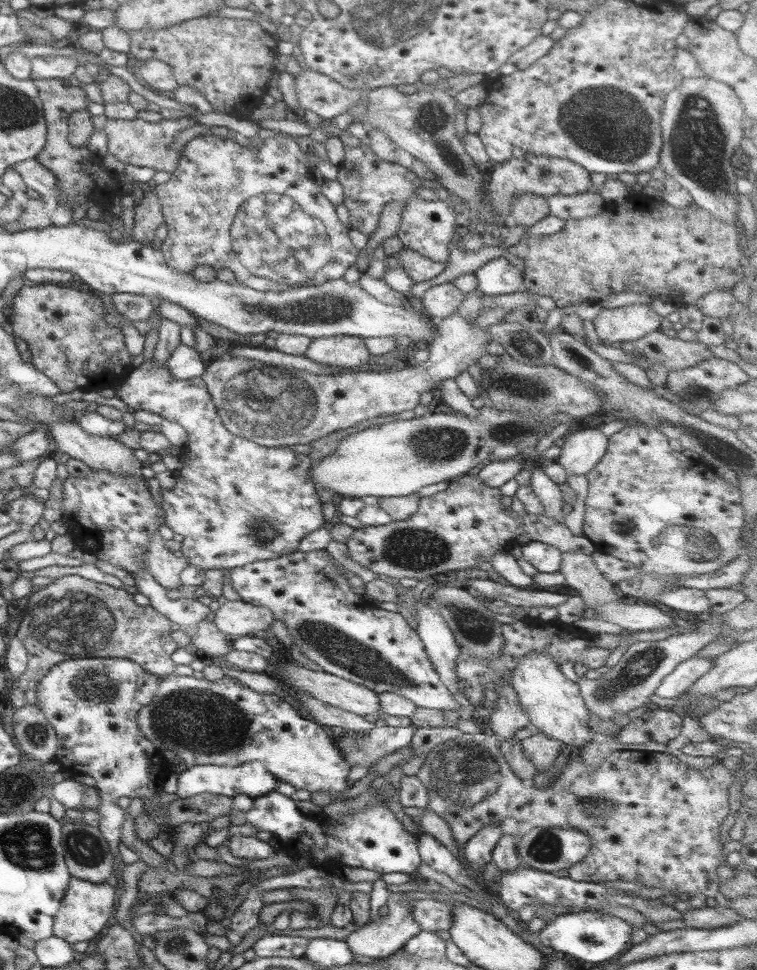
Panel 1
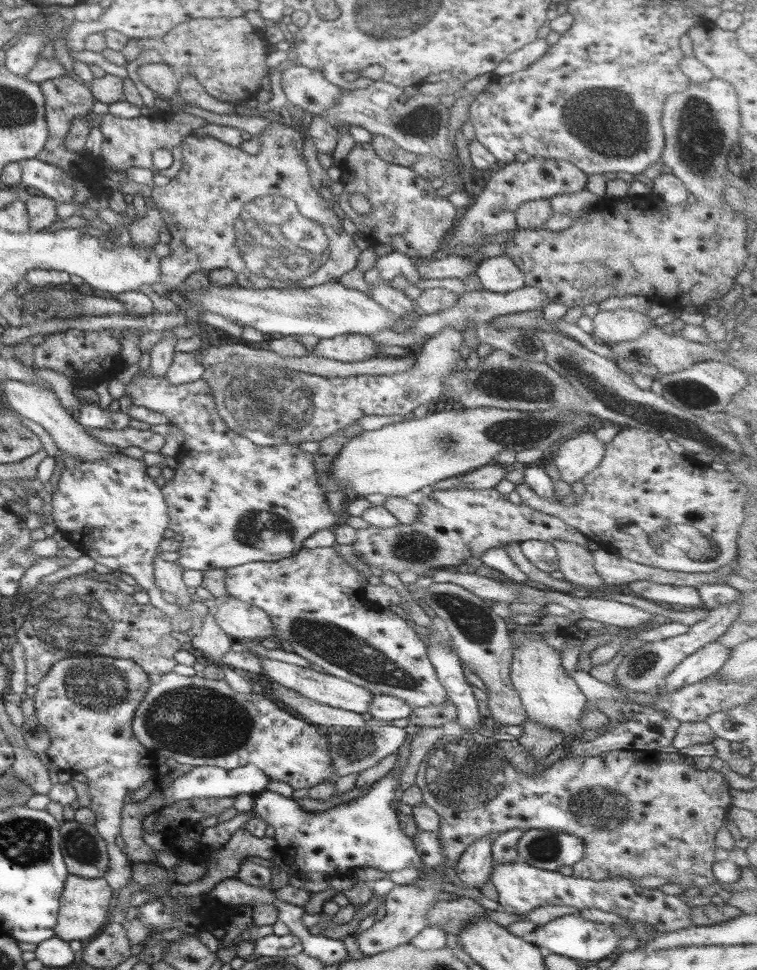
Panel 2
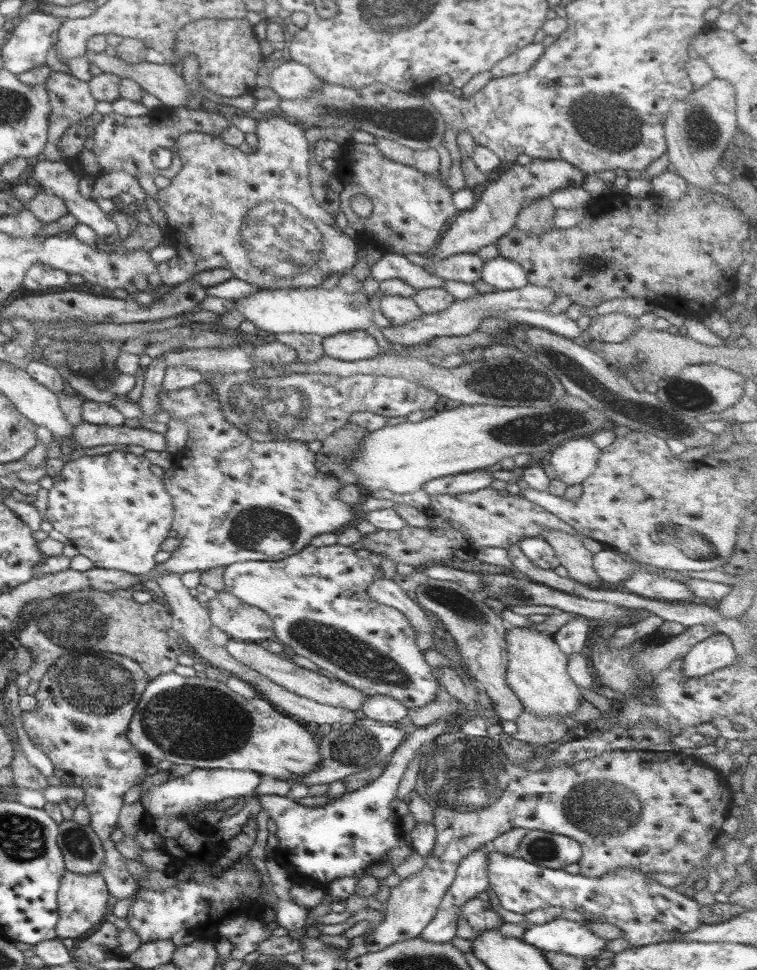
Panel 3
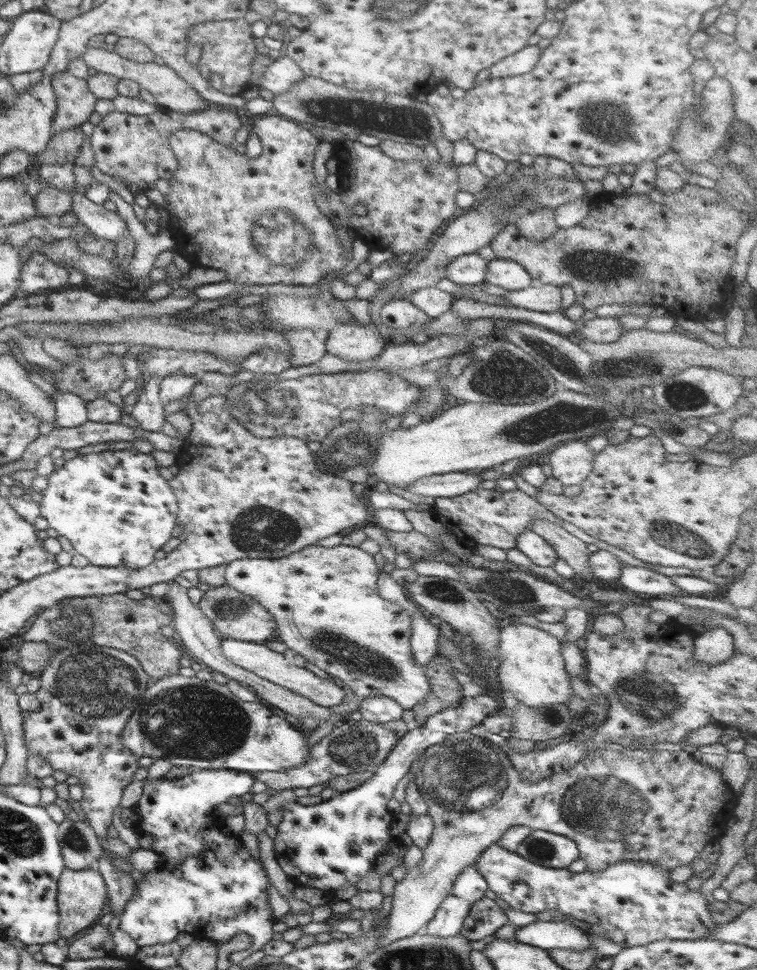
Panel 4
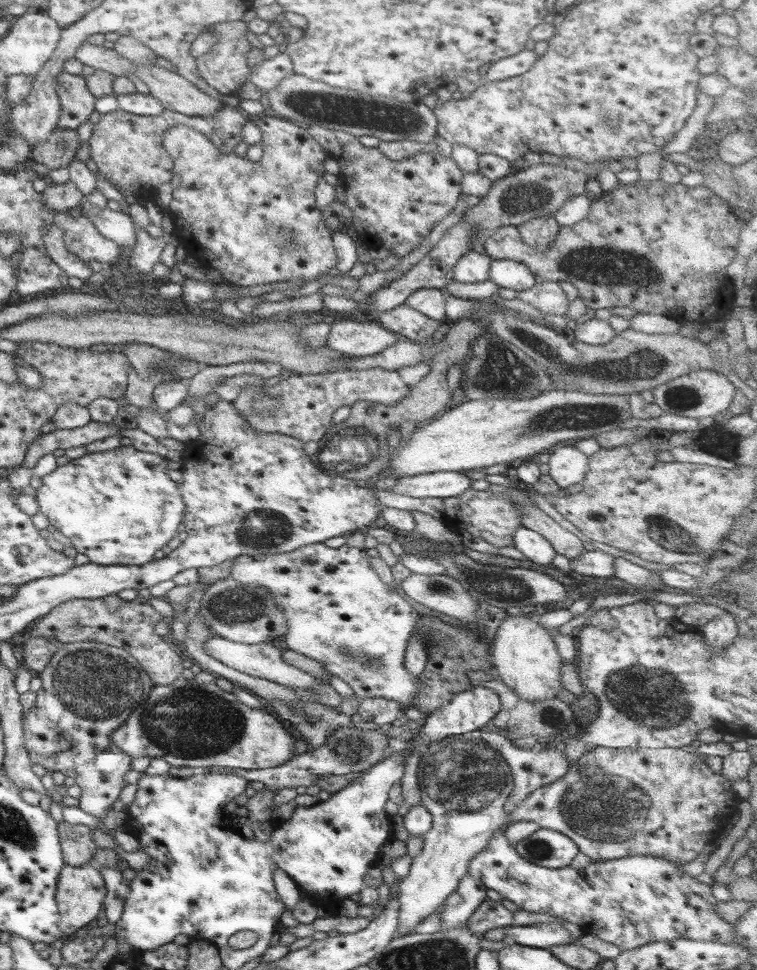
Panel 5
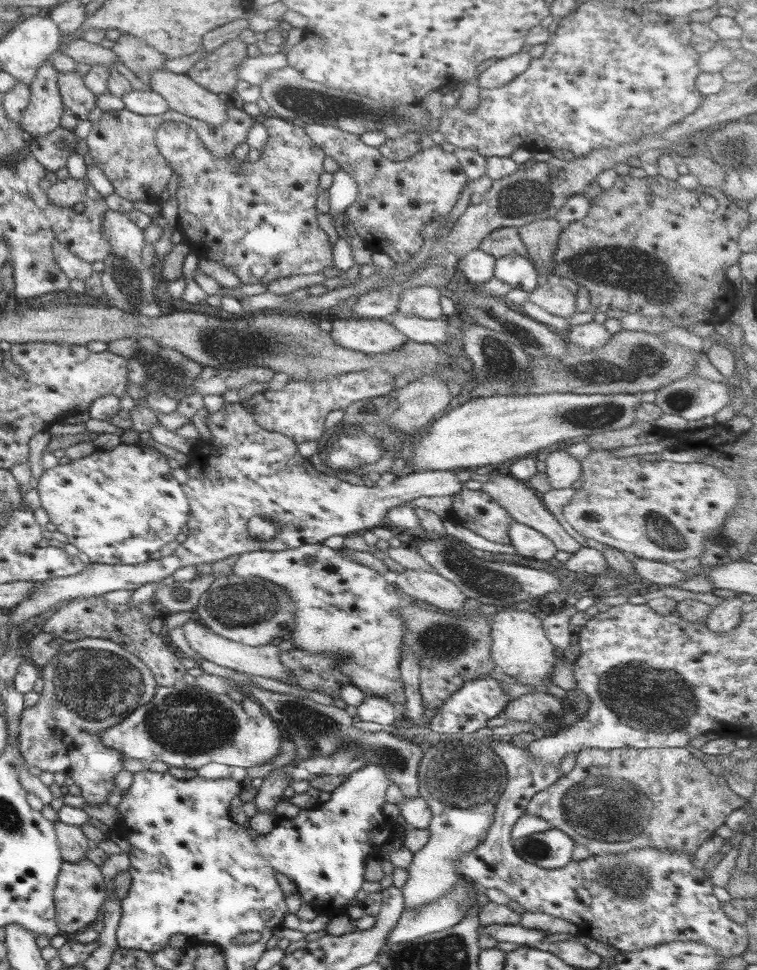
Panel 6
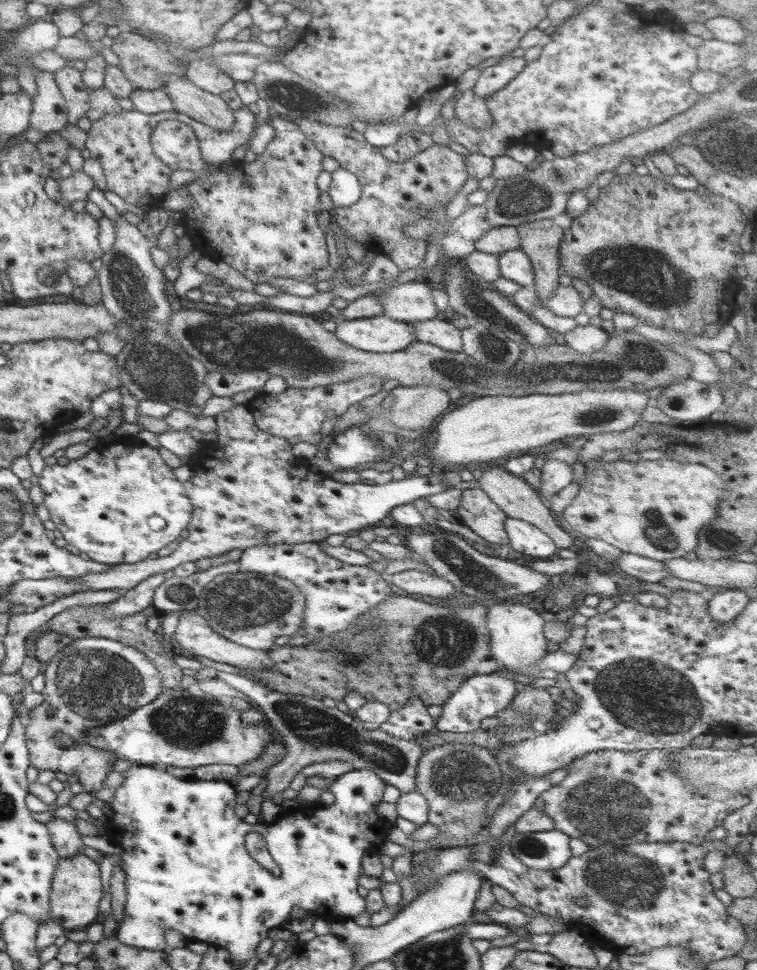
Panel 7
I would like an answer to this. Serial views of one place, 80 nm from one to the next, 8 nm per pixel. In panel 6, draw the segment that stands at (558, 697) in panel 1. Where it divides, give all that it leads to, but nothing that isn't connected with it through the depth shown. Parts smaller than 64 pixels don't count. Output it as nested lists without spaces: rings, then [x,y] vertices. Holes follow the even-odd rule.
[[[501,608],[492,617],[490,624],[490,657],[495,668],[501,668],[519,680],[519,684],[530,684],[535,691],[546,692],[547,686],[539,686],[545,677],[550,678],[549,670],[557,658],[553,655],[553,645],[545,638],[542,619],[537,613],[529,613],[512,608]]]

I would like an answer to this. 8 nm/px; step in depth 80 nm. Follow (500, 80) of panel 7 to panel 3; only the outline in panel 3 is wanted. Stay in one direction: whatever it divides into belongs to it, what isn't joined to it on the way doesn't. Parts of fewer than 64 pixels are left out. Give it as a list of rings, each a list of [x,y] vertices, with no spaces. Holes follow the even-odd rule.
[[[529,43],[519,48],[517,53],[509,55],[506,58],[499,60],[495,65],[490,68],[492,78],[520,74],[529,70],[531,66],[543,54],[544,47],[541,43]]]

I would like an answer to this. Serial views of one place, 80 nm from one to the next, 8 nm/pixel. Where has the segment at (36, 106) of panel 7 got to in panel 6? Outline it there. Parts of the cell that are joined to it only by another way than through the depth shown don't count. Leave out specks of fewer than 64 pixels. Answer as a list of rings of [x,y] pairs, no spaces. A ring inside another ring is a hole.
[[[49,64],[38,66],[32,84],[30,99],[22,111],[21,130],[26,136],[44,139],[47,133],[60,126],[64,104],[56,83],[56,70]]]

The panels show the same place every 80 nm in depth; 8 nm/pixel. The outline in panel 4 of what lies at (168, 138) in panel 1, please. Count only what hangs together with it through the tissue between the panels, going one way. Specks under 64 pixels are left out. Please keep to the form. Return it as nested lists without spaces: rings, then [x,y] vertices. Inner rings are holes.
[[[160,109],[147,116],[135,116],[109,112],[94,125],[92,133],[87,137],[90,142],[94,166],[103,174],[114,178],[122,178],[124,182],[137,188],[149,191],[155,180],[169,180],[175,172],[177,161],[171,152],[168,152],[168,136],[174,130],[196,130],[223,146],[234,147],[234,136],[242,127],[245,115],[235,114],[224,110],[198,110],[183,114]]]

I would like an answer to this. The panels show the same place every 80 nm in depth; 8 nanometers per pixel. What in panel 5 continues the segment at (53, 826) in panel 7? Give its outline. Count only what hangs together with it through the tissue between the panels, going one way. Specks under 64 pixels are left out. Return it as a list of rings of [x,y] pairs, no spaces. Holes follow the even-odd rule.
[[[62,820],[56,823],[56,827],[62,862],[75,868],[89,863],[96,850],[91,840],[91,829],[80,824],[67,824]]]

